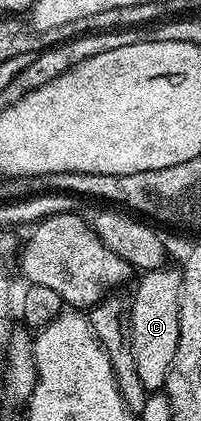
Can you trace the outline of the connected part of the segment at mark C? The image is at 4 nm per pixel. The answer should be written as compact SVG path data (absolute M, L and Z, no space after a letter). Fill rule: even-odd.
M180 267L151 268L144 273L141 281L136 281L137 289L131 295L129 325L131 326L131 354L135 354L135 370L139 373L139 382L143 382L146 393L157 394L164 389L165 380L169 377L171 366L175 362L175 350L179 346L179 302L181 301L181 281L183 272Z

